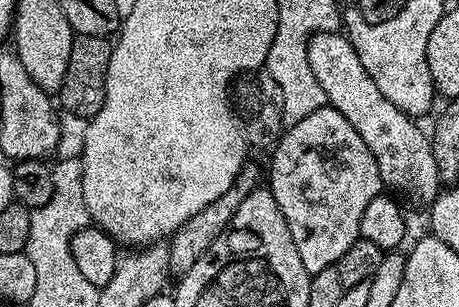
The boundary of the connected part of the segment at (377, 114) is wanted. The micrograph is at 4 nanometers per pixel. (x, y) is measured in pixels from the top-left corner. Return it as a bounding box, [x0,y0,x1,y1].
[308,32,442,206]

